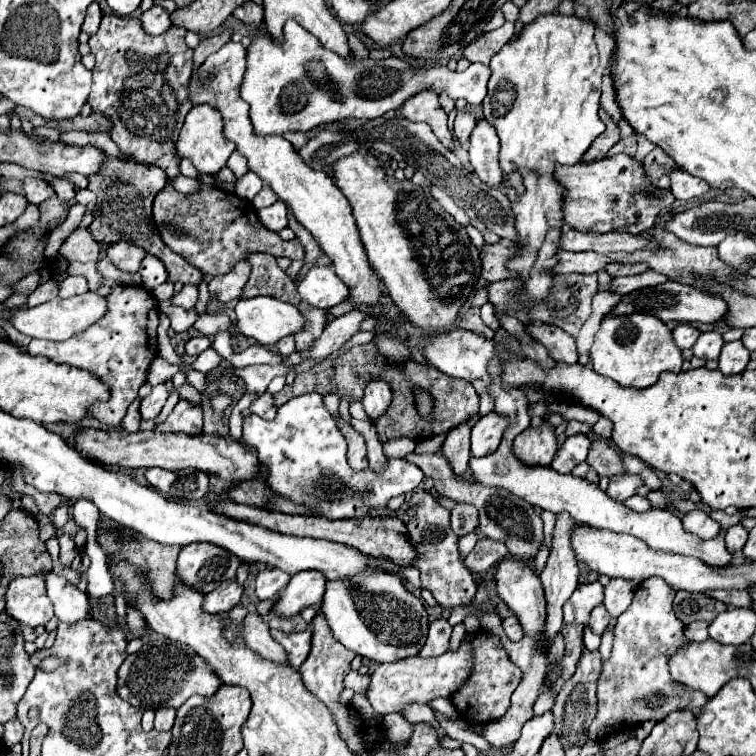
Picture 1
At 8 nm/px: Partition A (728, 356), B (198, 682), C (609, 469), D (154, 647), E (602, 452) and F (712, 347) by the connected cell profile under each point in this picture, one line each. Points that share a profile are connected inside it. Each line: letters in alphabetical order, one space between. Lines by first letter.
A
B D
C E
F

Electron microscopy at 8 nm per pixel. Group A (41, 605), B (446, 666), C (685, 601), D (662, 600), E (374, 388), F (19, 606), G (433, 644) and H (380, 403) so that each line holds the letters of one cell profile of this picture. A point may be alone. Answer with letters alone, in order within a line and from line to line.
A F
B
C
D
E H
G

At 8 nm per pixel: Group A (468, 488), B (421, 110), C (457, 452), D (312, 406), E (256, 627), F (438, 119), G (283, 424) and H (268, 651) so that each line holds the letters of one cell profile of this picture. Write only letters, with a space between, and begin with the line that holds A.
A
B F
C
D G
E H

